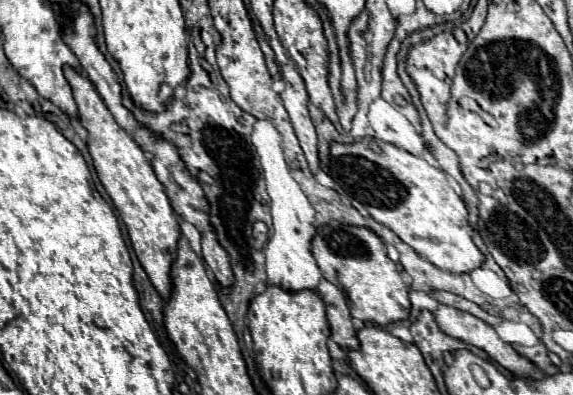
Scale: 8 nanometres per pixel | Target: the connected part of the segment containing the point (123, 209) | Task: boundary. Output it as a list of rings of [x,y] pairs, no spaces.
[[[65,66],[63,68],[67,82],[71,84],[77,108],[79,108],[79,126],[87,130],[87,148],[93,158],[93,166],[97,170],[97,176],[107,190],[109,198],[113,200],[121,220],[127,226],[131,246],[145,268],[149,280],[157,288],[163,300],[169,298],[171,292],[171,264],[177,256],[177,240],[179,240],[179,224],[175,218],[175,212],[159,184],[159,180],[153,174],[153,168],[143,154],[143,150],[137,146],[137,142],[115,122],[111,112],[107,110],[103,98],[93,90],[93,84],[89,78],[81,76],[75,68]]]

